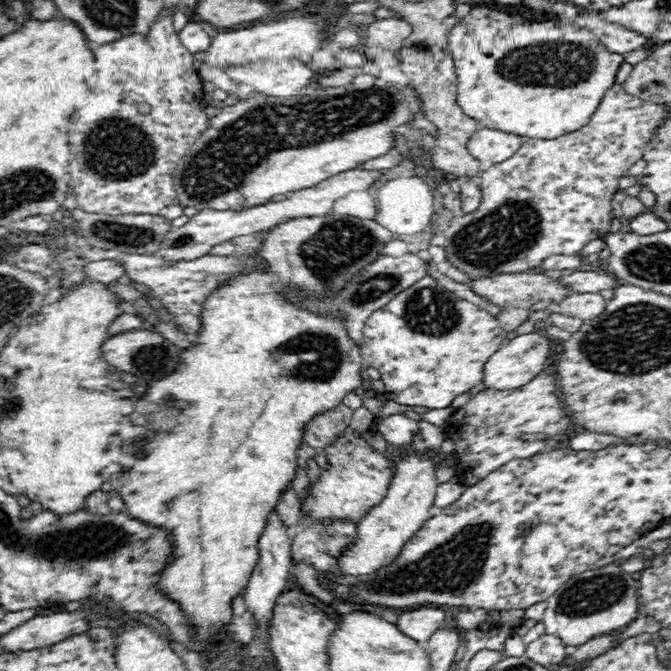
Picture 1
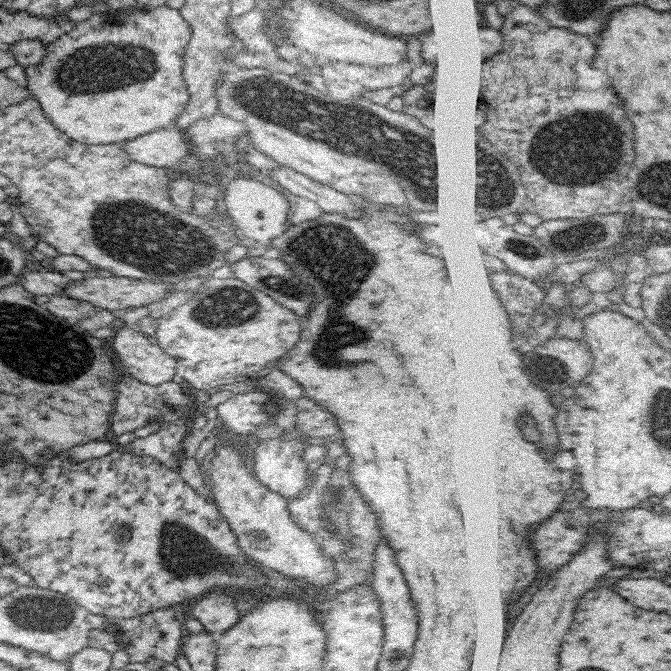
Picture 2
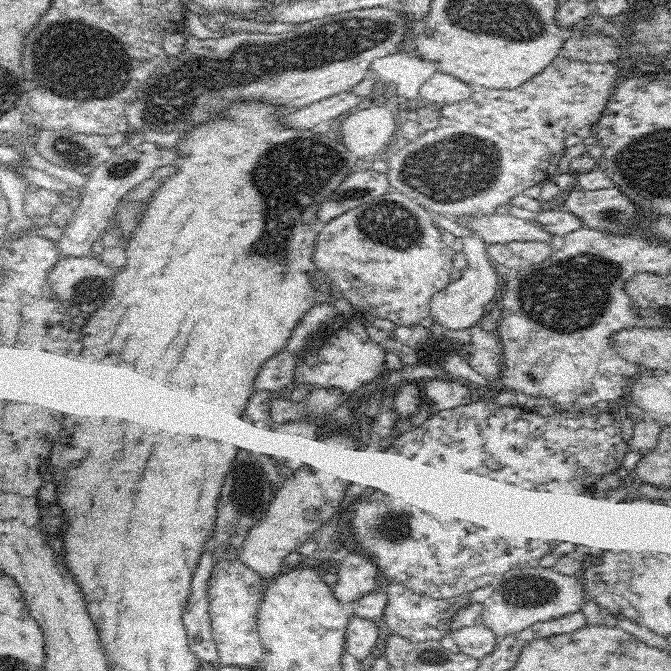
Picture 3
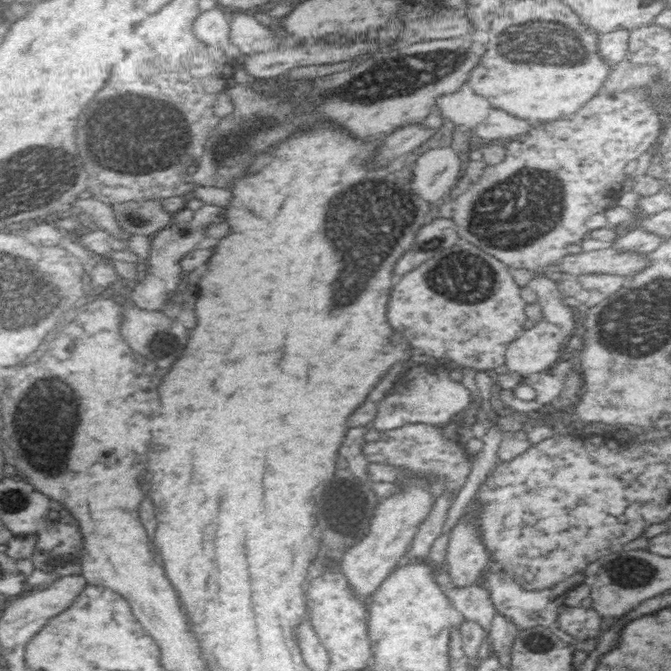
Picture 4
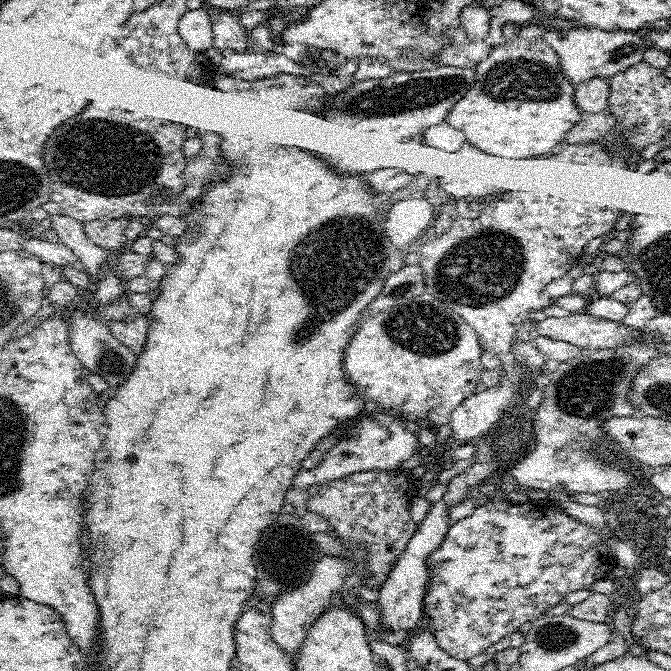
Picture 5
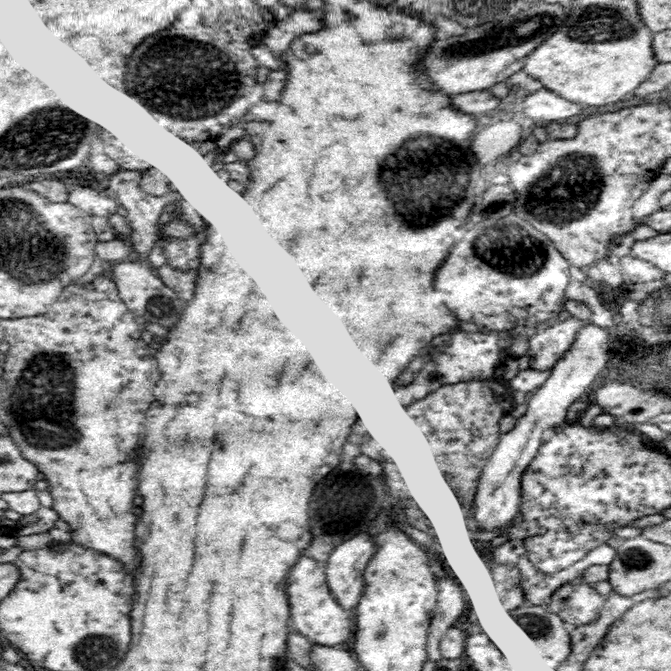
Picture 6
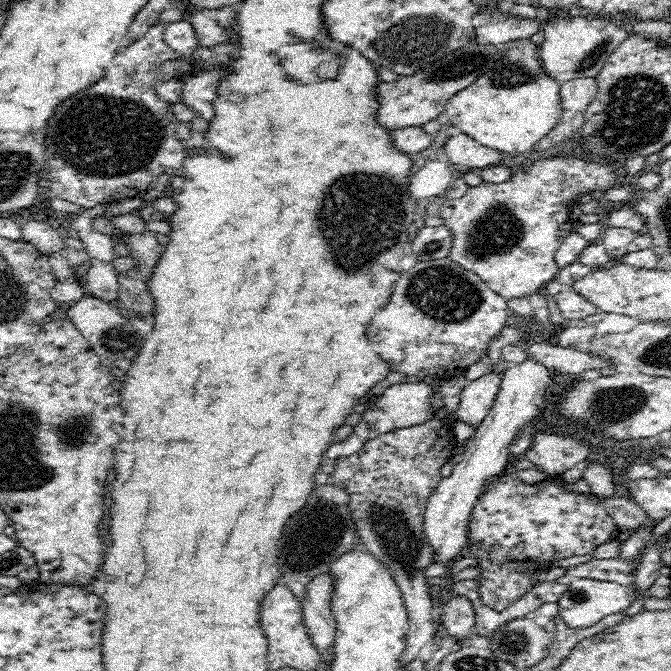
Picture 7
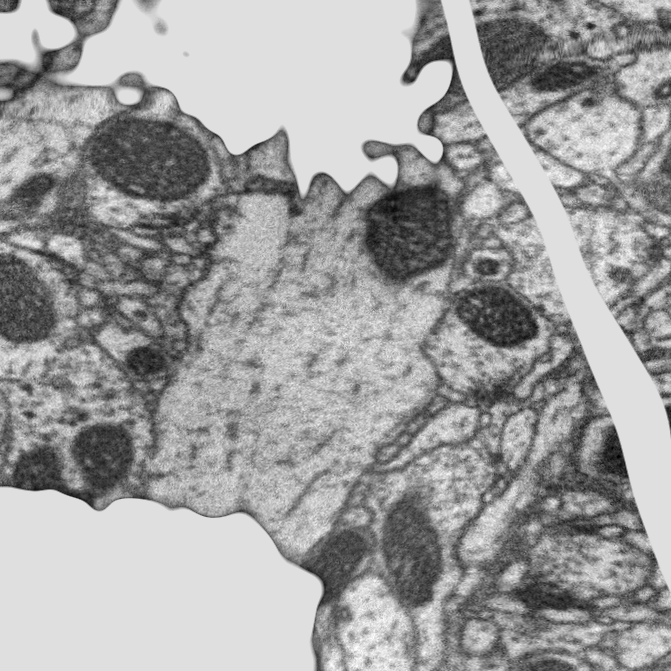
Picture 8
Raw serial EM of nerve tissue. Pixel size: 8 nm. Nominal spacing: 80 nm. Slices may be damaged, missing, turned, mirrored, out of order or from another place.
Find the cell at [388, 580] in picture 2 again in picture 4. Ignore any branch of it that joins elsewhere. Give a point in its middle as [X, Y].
[316, 657]

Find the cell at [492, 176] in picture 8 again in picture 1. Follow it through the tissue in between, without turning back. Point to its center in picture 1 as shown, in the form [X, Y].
[486, 145]

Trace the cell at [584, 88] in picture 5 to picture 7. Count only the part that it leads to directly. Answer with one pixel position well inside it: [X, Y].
[575, 96]

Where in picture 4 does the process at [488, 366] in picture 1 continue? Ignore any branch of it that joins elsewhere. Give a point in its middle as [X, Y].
[527, 211]

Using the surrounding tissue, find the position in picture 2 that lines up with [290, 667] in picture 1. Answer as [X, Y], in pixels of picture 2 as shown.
[366, 670]

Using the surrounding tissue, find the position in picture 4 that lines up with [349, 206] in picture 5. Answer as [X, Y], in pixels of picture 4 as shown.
[381, 159]

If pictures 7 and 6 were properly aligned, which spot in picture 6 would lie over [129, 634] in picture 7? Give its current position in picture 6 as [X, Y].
[152, 597]

